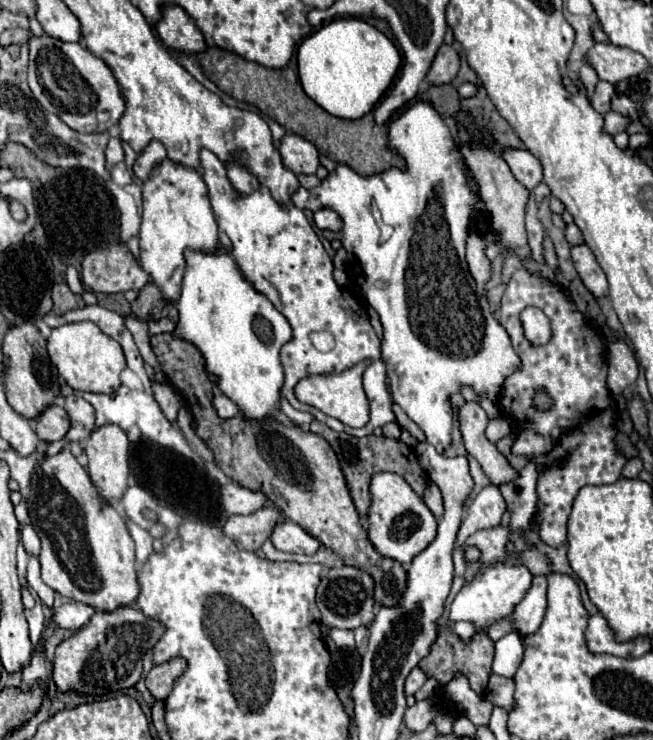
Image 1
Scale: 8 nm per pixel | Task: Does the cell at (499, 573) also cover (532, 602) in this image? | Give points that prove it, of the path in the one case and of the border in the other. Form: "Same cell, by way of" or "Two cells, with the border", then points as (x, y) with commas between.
Two cells, with the border (485, 631), (492, 624), (512, 615), (514, 608), (522, 601), (525, 593), (530, 589), (533, 575)

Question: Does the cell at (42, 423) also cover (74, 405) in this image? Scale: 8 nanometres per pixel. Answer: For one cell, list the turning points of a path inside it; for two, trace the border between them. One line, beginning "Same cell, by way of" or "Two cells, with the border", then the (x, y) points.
Two cells, with the border (49, 443), (65, 438), (70, 429), (68, 413), (61, 404)

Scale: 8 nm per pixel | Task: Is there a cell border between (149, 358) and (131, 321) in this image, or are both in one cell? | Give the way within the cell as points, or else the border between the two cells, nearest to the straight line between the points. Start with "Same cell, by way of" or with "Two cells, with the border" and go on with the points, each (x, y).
Same cell, by way of (141, 339)

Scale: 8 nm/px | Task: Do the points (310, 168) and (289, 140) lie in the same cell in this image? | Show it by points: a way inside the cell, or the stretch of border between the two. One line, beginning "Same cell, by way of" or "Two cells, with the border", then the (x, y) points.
Same cell, by way of (309, 155)

